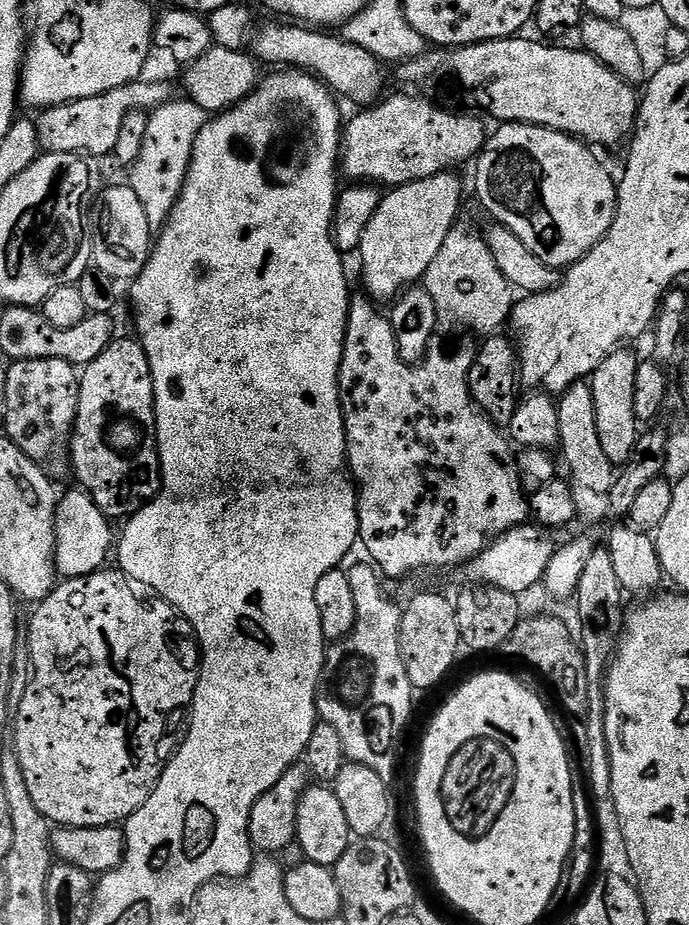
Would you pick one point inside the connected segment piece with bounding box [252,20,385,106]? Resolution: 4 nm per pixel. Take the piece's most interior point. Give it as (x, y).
(350, 71)

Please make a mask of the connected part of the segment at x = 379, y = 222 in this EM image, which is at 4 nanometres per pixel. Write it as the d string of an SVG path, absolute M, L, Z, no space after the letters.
M455 171L437 172L430 178L401 183L381 199L358 249L367 295L373 301L395 301L405 288L423 281L426 270L457 223L464 188Z

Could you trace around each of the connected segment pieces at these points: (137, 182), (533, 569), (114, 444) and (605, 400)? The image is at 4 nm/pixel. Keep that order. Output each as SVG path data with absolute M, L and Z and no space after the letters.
M187 98L167 100L162 106L148 112L146 138L142 138L142 150L136 161L130 165L130 187L134 194L138 194L138 202L142 202L142 210L146 210L146 222L150 222L153 230L163 228L173 206L178 202L180 191L186 182L192 147L202 126L208 123L209 119L209 113L204 112L202 106Z
M525 522L518 528L502 533L497 540L482 549L475 558L469 560L466 571L473 585L488 584L498 590L523 594L539 585L544 579L544 571L550 558L556 553L557 545L545 529L532 522Z
M139 339L112 341L94 362L83 365L79 373L80 397L76 411L76 427L70 437L70 468L76 471L76 480L105 515L115 519L127 518L148 503L160 490L160 451L156 445L156 399L150 362Z
M617 350L608 355L602 362L602 366L598 366L598 370L592 373L590 377L590 385L594 396L594 411L597 414L598 437L602 444L602 451L606 454L613 465L623 465L628 455L634 450L636 438L638 435L638 421L634 414L634 374L636 373L636 365L638 356L632 352L624 352L628 350Z

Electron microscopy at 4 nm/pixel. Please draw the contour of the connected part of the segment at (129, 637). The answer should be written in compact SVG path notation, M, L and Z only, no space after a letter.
M108 571L92 572L88 576L73 576L57 583L56 589L45 600L35 605L36 613L33 614L32 621L26 624L26 643L28 653L32 655L32 663L28 689L22 698L22 706L14 710L16 733L12 736L11 747L22 766L22 774L26 778L26 786L30 789L30 798L34 801L34 806L42 810L49 824L62 828L101 828L111 824L120 826L142 807L146 798L150 798L154 786L160 781L160 775L164 773L166 763L164 751L168 748L168 723L179 708L187 709L191 705L192 695L196 689L196 676L188 673L187 666L172 649L172 631L176 628L175 620L178 620L176 609L159 598L153 599L153 604L143 600L140 597L141 589L123 572Z

